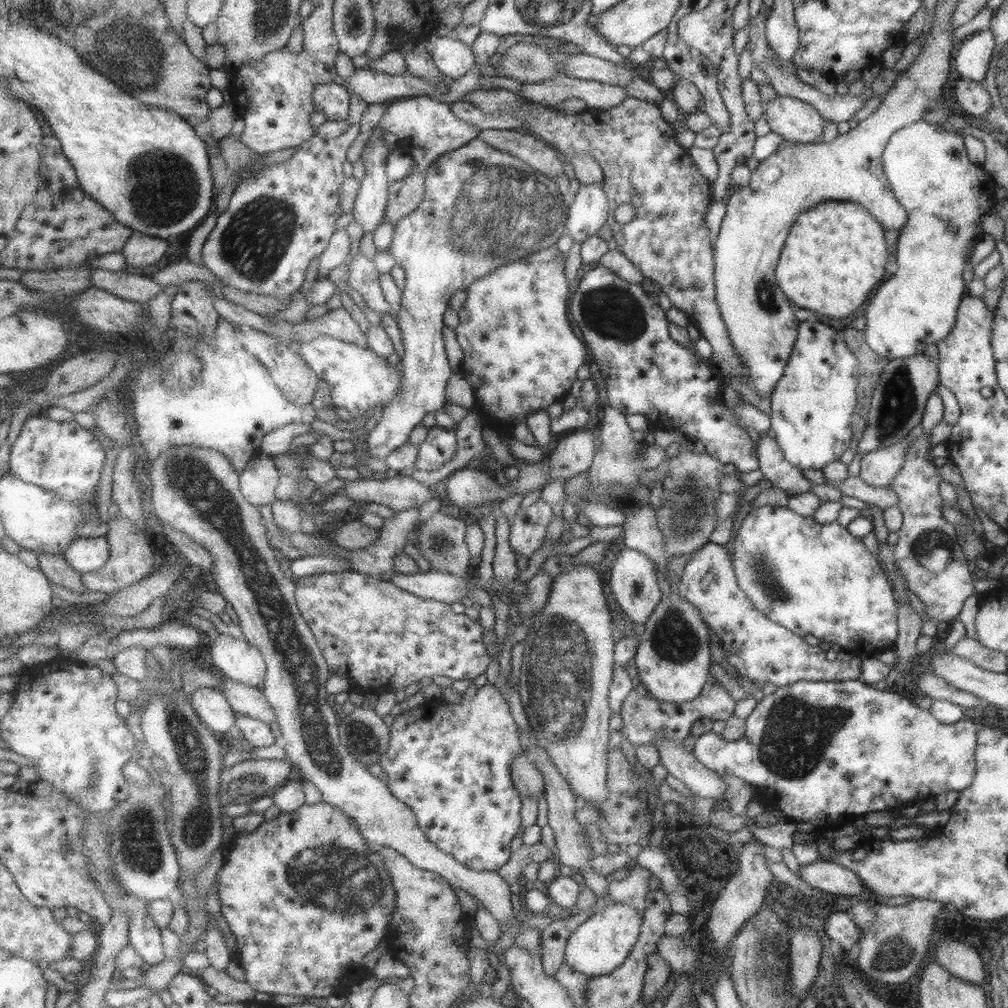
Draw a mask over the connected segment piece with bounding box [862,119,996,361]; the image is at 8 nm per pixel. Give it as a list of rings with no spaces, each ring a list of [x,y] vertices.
[[[917,120],[897,130],[886,143],[882,154],[882,169],[893,196],[906,210],[907,222],[898,232],[895,264],[891,274],[873,294],[865,308],[867,347],[889,361],[916,356],[929,344],[937,344],[950,334],[955,325],[955,312],[965,294],[981,297],[985,292],[983,278],[963,280],[965,254],[981,237],[981,216],[989,215],[995,203],[992,199],[996,183],[981,164],[973,164],[966,155],[963,136],[947,132],[939,123]]]

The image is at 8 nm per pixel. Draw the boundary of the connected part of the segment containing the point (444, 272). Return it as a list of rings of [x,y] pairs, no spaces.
[[[474,139],[469,144],[465,144],[461,148],[452,152],[443,154],[441,158],[438,158],[427,170],[426,180],[426,193],[423,202],[413,211],[409,216],[402,218],[393,233],[392,242],[389,244],[389,252],[391,256],[395,258],[397,266],[401,266],[405,272],[405,289],[403,293],[403,301],[401,301],[401,309],[399,309],[398,324],[402,330],[404,341],[404,356],[402,357],[402,374],[403,374],[403,386],[398,391],[398,396],[394,399],[394,403],[389,405],[378,417],[376,426],[367,434],[367,453],[363,451],[361,458],[381,458],[385,460],[393,451],[397,448],[401,448],[407,440],[410,440],[411,432],[415,430],[427,414],[435,413],[436,411],[442,411],[446,406],[446,389],[449,384],[451,376],[455,374],[451,364],[449,364],[449,358],[447,358],[447,352],[445,352],[445,340],[443,340],[443,331],[446,329],[445,322],[445,310],[449,308],[449,302],[453,298],[453,294],[457,290],[467,290],[475,281],[486,277],[491,274],[491,271],[499,269],[503,265],[510,263],[511,261],[517,261],[519,259],[527,258],[529,255],[533,255],[539,251],[545,250],[549,247],[555,246],[559,239],[566,232],[566,223],[568,222],[570,205],[575,199],[575,195],[571,192],[564,194],[561,192],[560,184],[555,182],[550,176],[539,172],[536,168],[533,168],[526,161],[521,160],[518,156],[513,156],[507,151],[495,148],[485,140]]]

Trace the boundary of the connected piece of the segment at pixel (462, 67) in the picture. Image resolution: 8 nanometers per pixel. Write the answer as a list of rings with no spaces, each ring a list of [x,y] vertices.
[[[432,34],[425,41],[429,52],[433,54],[439,70],[448,79],[463,78],[477,64],[473,47],[468,46],[454,35],[437,36]]]

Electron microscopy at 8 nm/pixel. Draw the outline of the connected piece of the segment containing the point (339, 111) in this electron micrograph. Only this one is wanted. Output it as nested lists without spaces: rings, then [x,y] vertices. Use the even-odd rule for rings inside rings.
[[[341,80],[319,83],[315,91],[315,111],[322,112],[328,120],[348,120],[350,117],[351,92]]]

